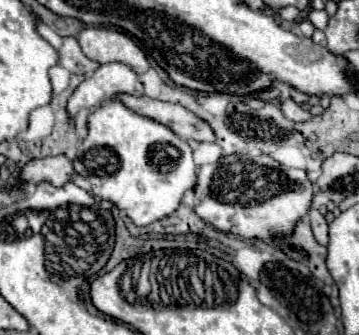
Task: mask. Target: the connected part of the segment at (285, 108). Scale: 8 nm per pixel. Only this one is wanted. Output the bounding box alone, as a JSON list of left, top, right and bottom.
[280,99,312,121]

